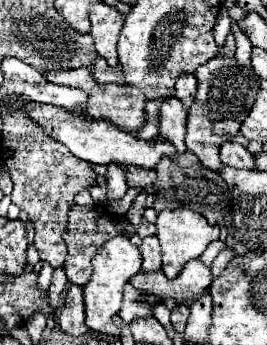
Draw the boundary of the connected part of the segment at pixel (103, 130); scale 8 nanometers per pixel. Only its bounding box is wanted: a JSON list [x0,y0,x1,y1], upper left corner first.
[17,102,201,168]

